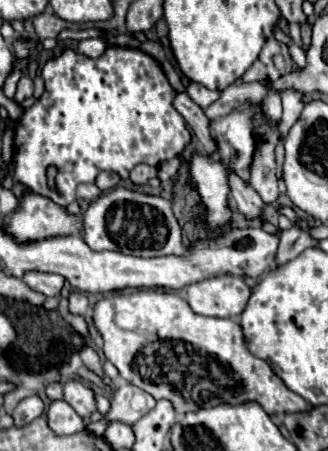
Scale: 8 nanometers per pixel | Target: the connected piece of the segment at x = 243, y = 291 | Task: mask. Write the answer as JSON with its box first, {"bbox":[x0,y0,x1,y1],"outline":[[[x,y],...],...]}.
{"bbox":[186,276,252,318],"outline":[[[214,276],[186,288],[188,304],[196,314],[234,318],[240,316],[248,304],[252,290],[240,276]]]}

